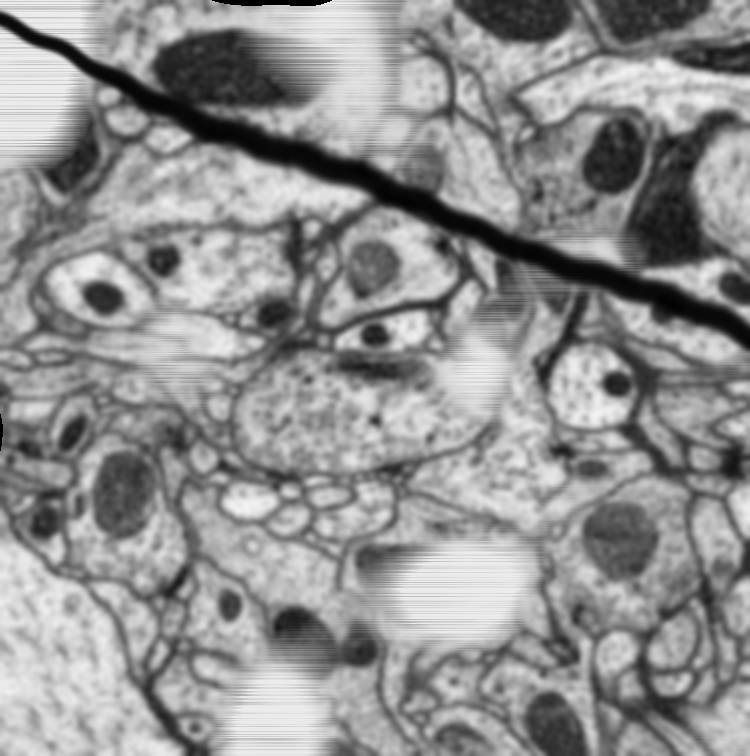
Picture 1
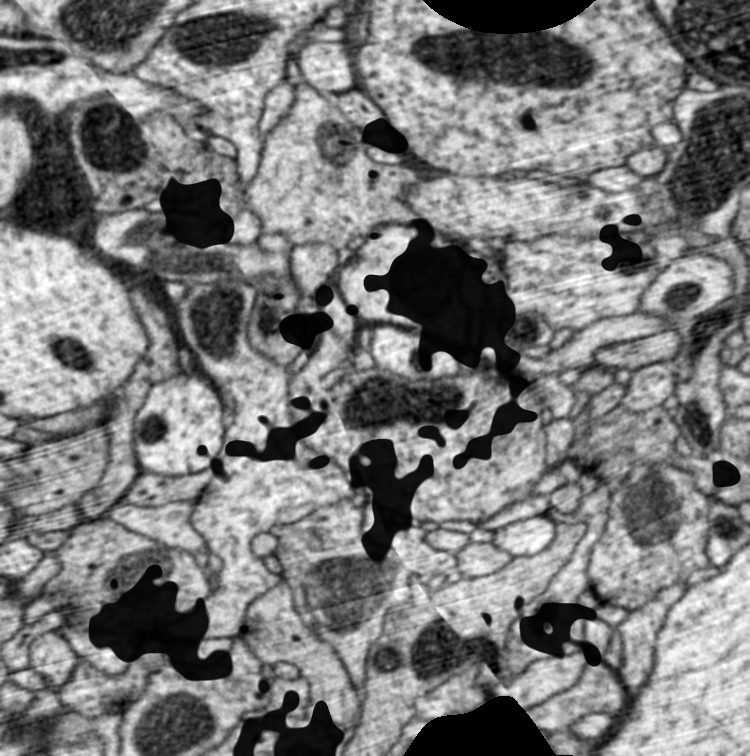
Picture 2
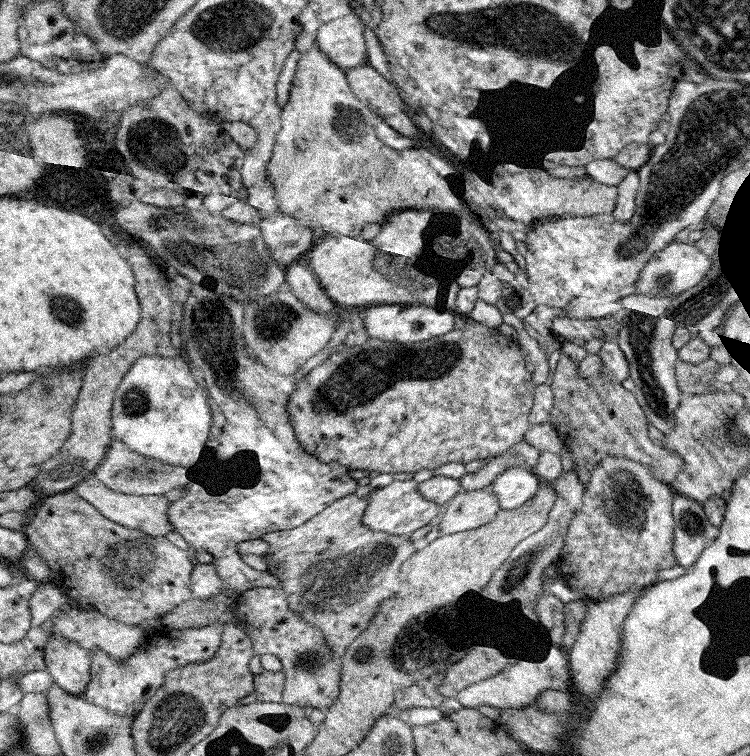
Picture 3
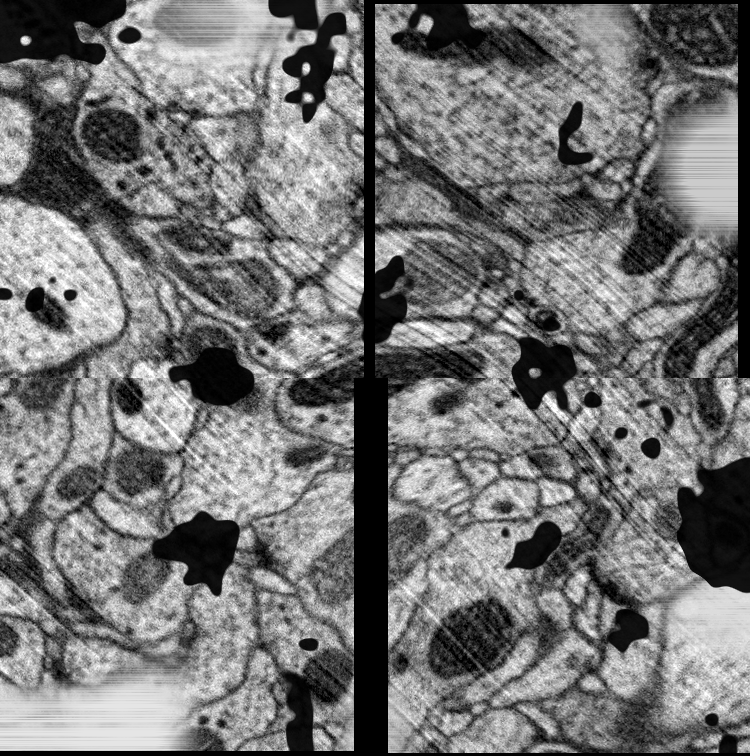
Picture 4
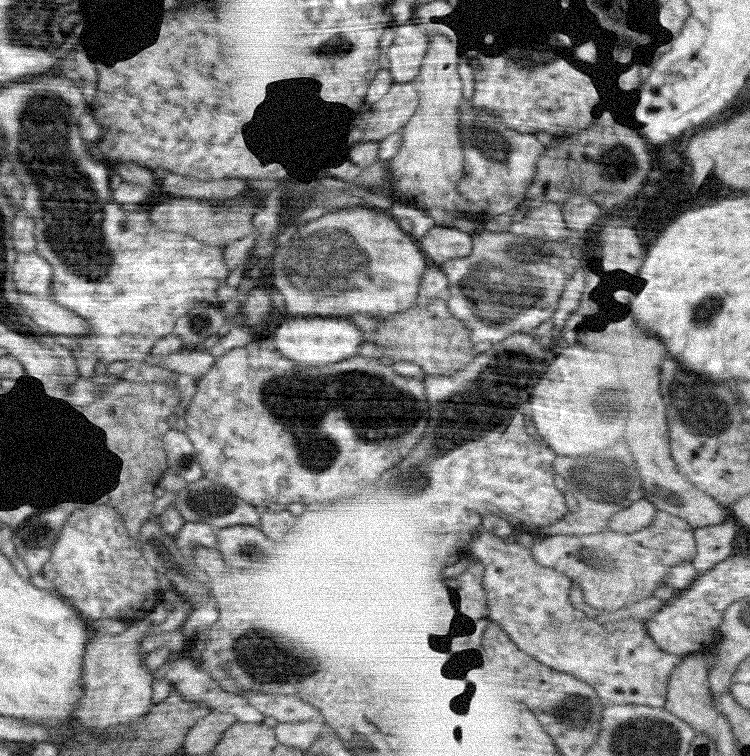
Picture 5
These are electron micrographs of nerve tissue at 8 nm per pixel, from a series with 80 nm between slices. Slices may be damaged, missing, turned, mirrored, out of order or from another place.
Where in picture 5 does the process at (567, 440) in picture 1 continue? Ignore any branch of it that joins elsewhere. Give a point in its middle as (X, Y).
(603, 485)

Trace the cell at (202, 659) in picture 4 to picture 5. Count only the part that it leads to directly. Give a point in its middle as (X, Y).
(619, 659)

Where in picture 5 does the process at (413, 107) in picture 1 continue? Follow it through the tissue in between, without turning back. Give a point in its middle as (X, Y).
(408, 52)

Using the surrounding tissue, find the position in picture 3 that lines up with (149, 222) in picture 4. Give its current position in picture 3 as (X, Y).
(158, 215)

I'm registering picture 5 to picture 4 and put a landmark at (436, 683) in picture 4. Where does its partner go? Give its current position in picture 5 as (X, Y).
(313, 689)

